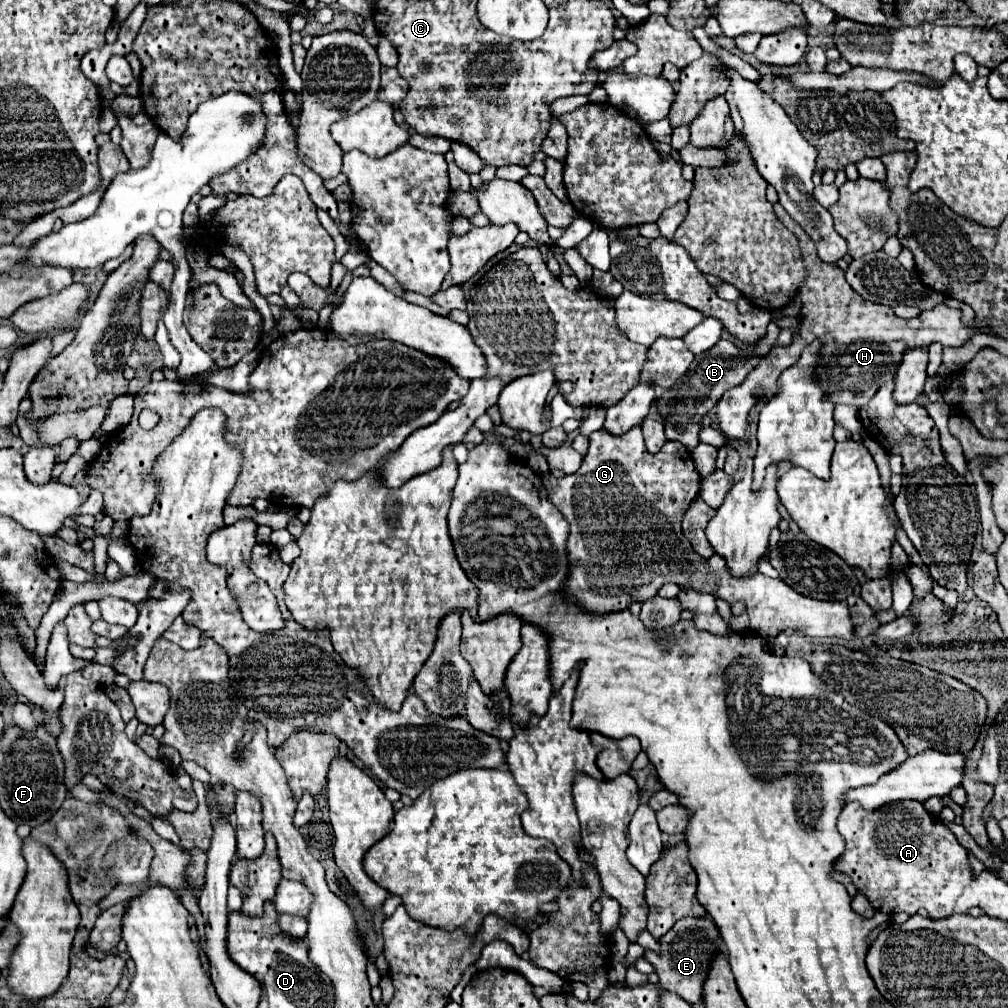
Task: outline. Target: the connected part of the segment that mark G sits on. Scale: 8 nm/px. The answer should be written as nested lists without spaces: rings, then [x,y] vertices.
[[[634,427],[624,435],[612,435],[606,429],[594,431],[590,435],[590,447],[584,457],[582,467],[574,475],[562,479],[548,477],[544,479],[548,499],[558,507],[558,511],[570,523],[570,537],[566,541],[568,555],[568,577],[560,595],[568,601],[574,601],[582,611],[590,615],[610,615],[622,609],[628,609],[632,603],[644,603],[658,595],[664,583],[676,583],[682,589],[694,589],[698,593],[710,593],[718,599],[724,599],[728,605],[742,601],[750,617],[750,629],[758,633],[768,643],[776,639],[778,633],[792,629],[808,637],[842,637],[852,639],[852,621],[846,603],[836,601],[818,601],[796,593],[782,579],[772,579],[760,571],[734,577],[728,569],[726,559],[714,555],[704,559],[694,553],[692,545],[682,533],[682,515],[700,491],[700,475],[692,463],[692,457],[684,445],[678,441],[666,441],[660,453],[650,453],[642,439],[642,429]]]

